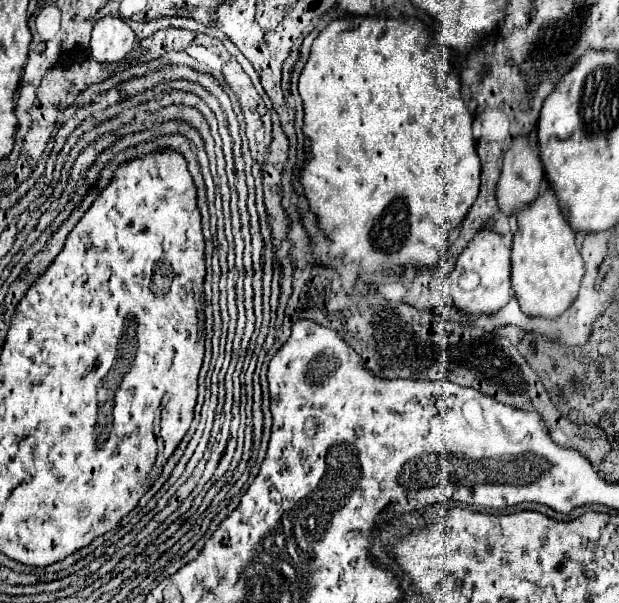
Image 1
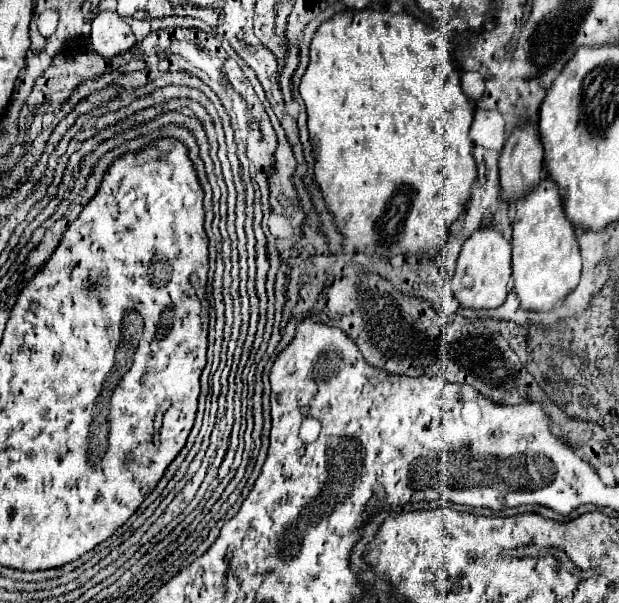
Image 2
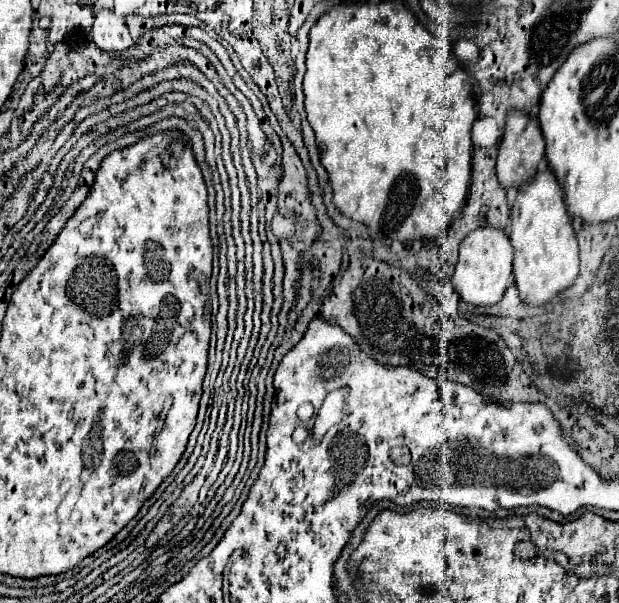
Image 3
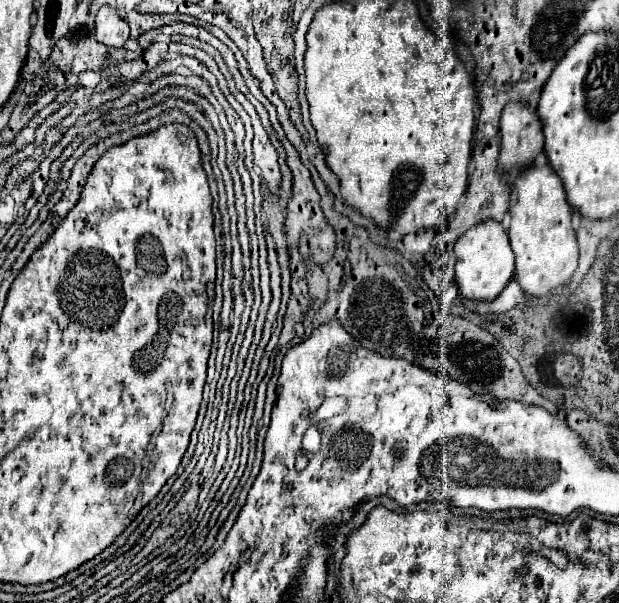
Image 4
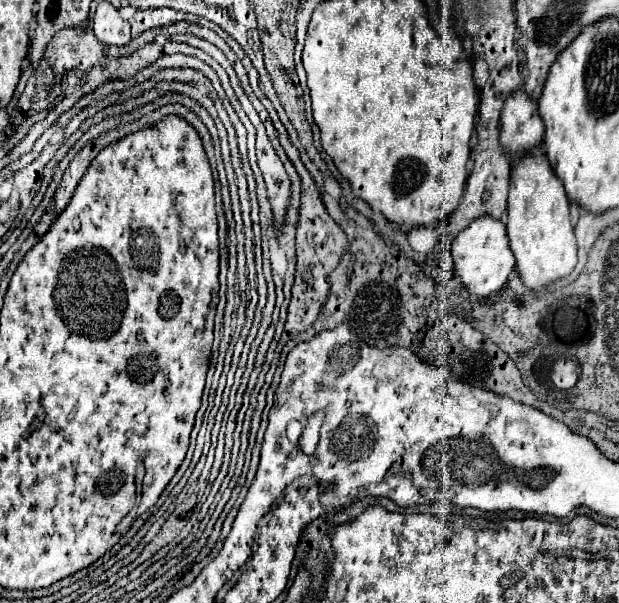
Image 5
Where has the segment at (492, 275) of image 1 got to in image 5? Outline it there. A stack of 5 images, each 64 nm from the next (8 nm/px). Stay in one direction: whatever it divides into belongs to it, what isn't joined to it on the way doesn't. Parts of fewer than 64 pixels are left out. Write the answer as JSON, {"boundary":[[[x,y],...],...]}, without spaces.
{"boundary":[[[482,216],[480,220],[474,220],[466,230],[462,230],[454,244],[452,244],[452,256],[456,266],[456,276],[460,278],[462,286],[478,298],[490,298],[496,296],[506,280],[508,274],[514,270],[514,254],[508,246],[506,226],[490,216]]]}

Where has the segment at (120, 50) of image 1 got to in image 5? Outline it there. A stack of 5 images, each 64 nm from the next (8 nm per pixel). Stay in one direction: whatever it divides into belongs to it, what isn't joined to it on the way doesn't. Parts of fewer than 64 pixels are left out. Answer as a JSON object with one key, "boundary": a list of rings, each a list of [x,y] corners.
{"boundary":[[[102,2],[94,14],[92,22],[94,34],[102,44],[124,46],[130,42],[130,24],[120,16],[120,12],[110,4]]]}

